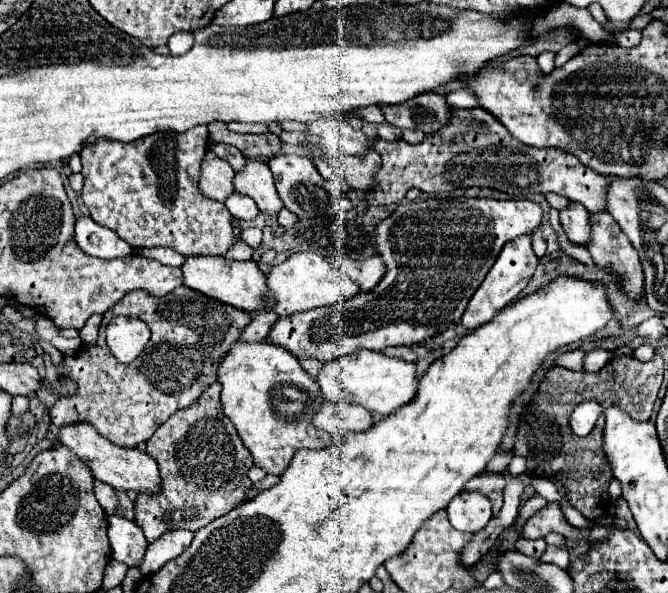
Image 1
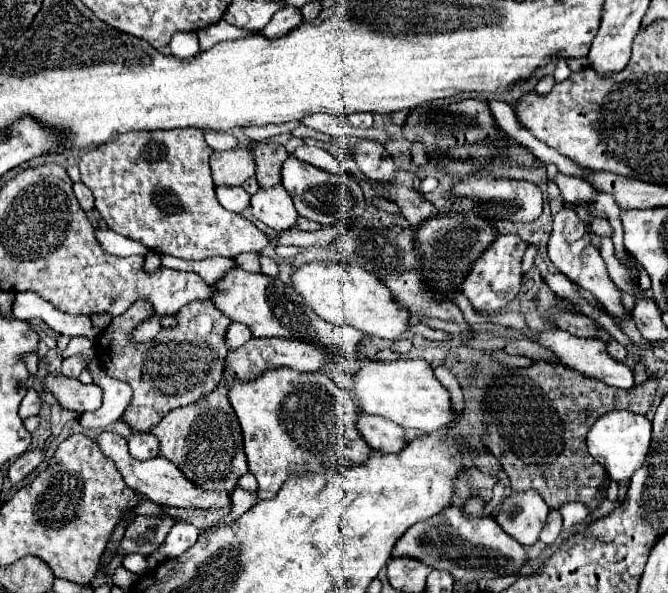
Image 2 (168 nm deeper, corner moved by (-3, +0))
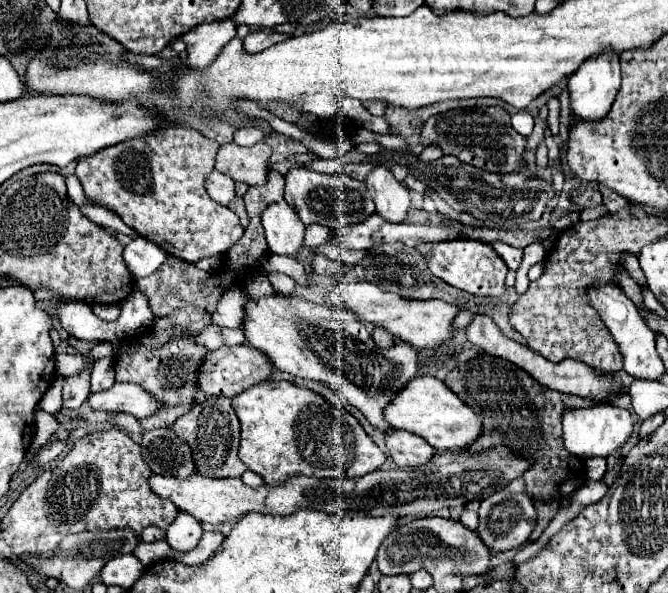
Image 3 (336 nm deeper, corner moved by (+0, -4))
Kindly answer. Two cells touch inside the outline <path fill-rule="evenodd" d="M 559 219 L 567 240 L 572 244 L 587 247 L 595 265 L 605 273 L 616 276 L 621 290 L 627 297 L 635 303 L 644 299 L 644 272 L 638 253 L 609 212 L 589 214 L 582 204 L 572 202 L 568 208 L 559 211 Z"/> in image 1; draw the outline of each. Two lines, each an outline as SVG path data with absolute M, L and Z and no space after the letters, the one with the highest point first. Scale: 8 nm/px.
M572 202L568 208L559 211L559 219L569 242L588 247L591 242L592 226L590 214L582 204Z
M609 212L590 214L590 224L592 226L591 242L587 248L595 265L602 268L605 273L616 276L624 294L635 303L639 303L640 300L644 299L644 272L635 247L631 245L630 240L619 228L619 224L615 223L615 219L609 215Z

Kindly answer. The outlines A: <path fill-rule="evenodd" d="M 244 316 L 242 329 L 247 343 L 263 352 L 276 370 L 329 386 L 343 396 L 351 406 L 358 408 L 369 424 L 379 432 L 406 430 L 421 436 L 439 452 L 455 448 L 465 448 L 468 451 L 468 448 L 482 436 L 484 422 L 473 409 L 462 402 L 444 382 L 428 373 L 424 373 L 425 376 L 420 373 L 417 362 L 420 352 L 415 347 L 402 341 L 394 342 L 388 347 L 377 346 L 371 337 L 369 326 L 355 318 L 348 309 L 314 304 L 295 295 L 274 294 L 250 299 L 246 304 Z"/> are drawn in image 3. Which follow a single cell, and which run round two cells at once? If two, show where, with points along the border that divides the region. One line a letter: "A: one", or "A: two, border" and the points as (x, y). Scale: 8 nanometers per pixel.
A: two, border (419, 372), (383, 409), (383, 417), (394, 428)

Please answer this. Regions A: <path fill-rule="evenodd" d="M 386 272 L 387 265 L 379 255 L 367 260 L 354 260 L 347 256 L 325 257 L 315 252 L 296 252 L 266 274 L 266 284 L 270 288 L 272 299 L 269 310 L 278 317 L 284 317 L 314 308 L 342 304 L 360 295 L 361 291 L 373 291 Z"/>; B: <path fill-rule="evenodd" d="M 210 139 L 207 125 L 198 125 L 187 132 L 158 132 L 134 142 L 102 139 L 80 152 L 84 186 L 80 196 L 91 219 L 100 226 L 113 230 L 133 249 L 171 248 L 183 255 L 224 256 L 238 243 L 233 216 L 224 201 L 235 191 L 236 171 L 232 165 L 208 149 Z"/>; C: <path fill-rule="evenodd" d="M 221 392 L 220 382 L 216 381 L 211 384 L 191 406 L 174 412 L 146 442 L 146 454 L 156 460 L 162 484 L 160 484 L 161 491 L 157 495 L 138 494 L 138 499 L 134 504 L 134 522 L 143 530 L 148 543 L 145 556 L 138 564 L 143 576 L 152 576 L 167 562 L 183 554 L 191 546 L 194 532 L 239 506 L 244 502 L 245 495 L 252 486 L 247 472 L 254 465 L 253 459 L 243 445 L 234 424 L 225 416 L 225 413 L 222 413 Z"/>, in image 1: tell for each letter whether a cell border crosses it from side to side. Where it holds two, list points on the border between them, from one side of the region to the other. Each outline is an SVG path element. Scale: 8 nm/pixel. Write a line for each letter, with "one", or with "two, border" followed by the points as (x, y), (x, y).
A: two, border (328, 257), (330, 261), (352, 278), (362, 290)
B: two, border (208, 149), (199, 166), (198, 188), (208, 197), (223, 202)
C: two, border (193, 533), (184, 528), (171, 529), (165, 531), (153, 542), (148, 543)

